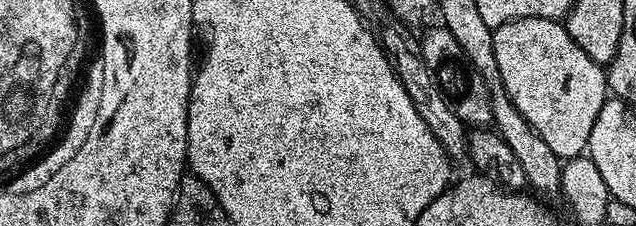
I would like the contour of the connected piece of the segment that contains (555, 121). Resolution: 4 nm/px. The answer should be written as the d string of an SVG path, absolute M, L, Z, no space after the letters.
M527 17L507 21L493 28L495 41L495 61L499 64L499 77L505 86L505 92L511 97L515 109L527 117L531 129L551 145L558 157L563 161L573 161L577 155L589 146L591 129L595 125L595 117L599 117L599 109L603 109L607 98L607 71L602 64L591 61L579 45L567 33L564 22L543 17Z

